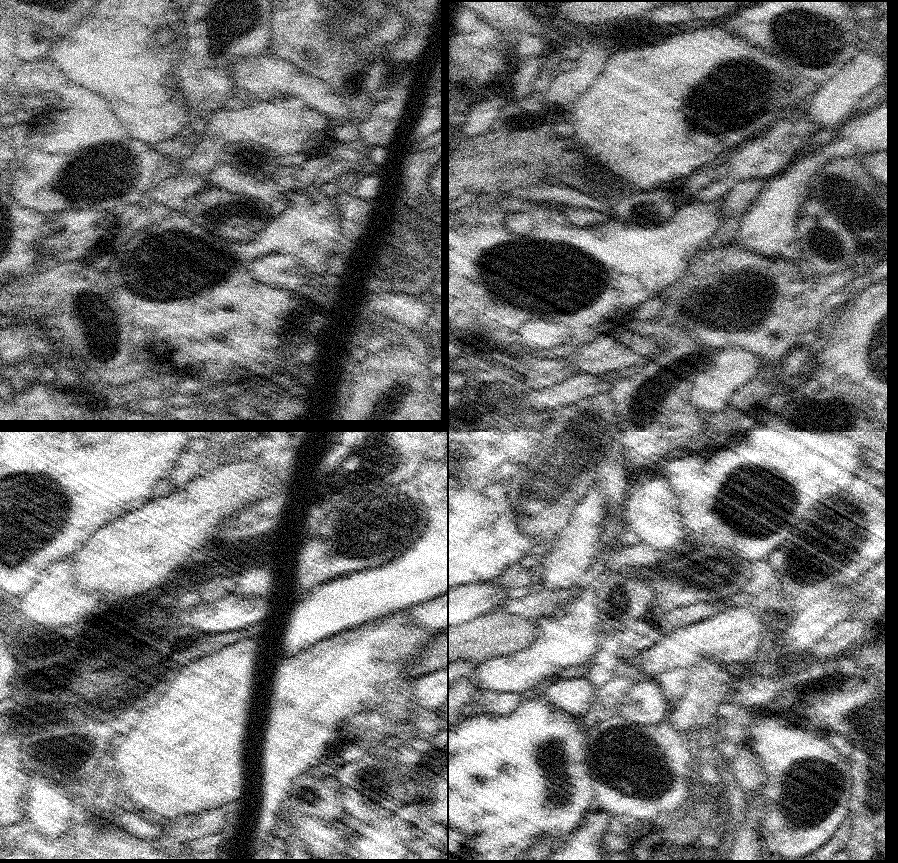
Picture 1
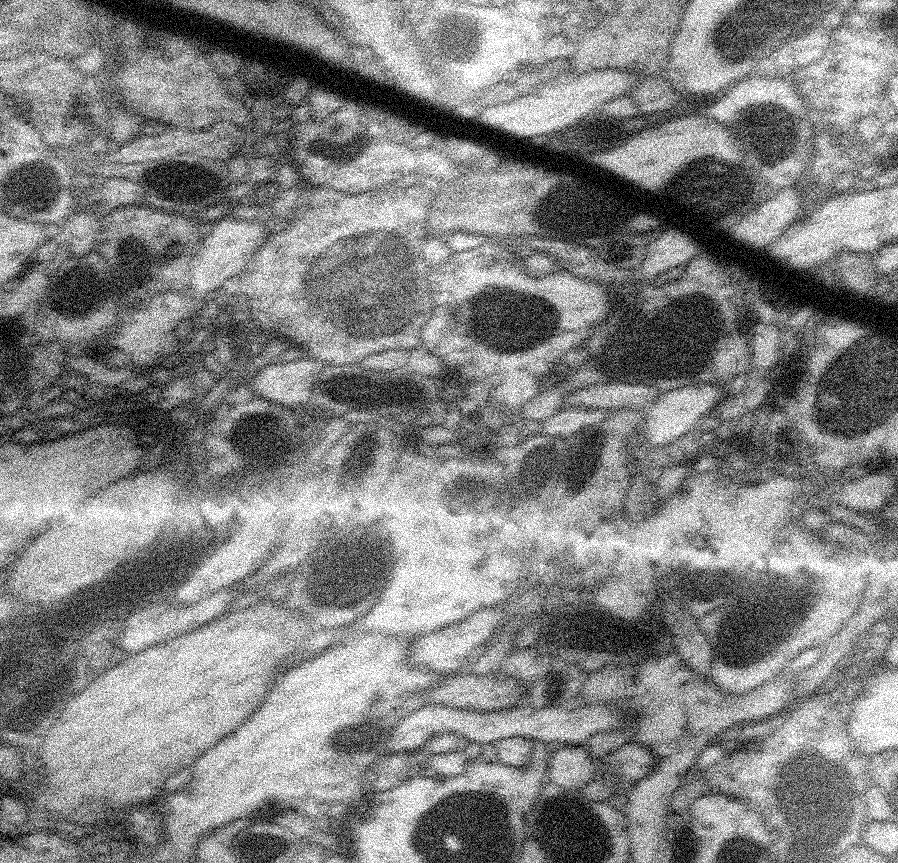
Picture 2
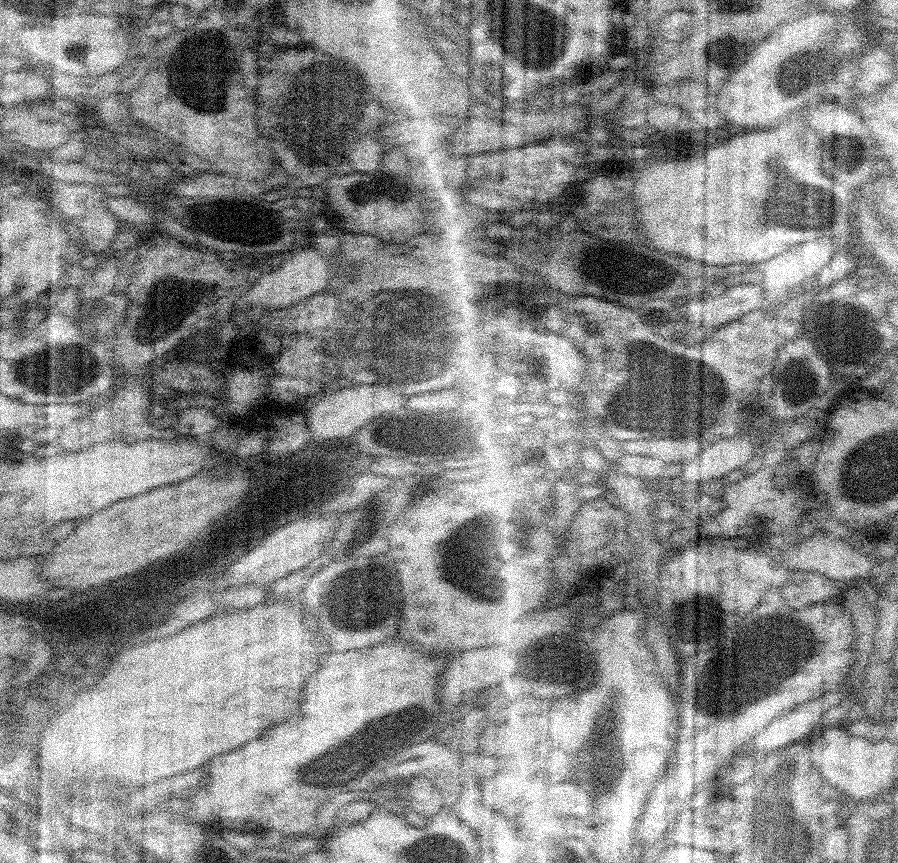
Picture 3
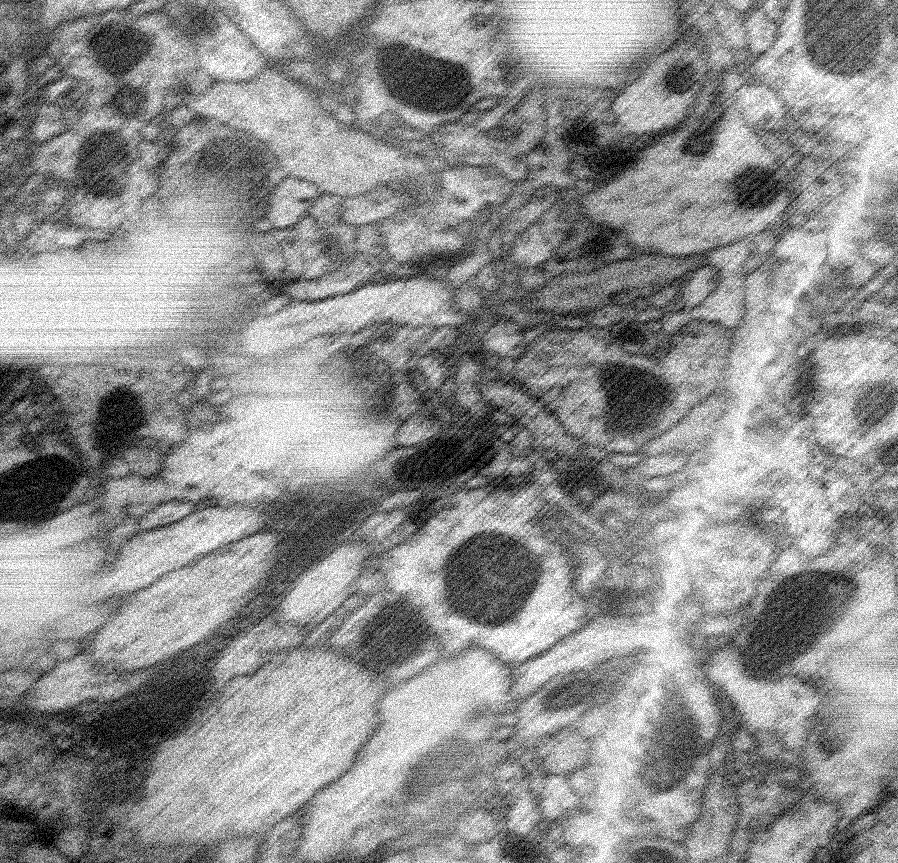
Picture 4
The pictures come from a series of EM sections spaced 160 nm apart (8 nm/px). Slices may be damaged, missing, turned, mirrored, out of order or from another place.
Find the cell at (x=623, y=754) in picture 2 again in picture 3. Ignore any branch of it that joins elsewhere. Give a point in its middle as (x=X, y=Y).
(x=570, y=799)

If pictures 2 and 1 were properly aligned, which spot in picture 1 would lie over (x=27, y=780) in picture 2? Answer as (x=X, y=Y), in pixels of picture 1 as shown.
(x=143, y=751)

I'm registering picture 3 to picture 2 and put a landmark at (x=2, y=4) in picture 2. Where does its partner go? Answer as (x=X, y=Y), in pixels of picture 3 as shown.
(x=56, y=32)

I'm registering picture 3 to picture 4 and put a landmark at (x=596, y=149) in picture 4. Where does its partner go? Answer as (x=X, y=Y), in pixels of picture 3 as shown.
(x=682, y=137)

